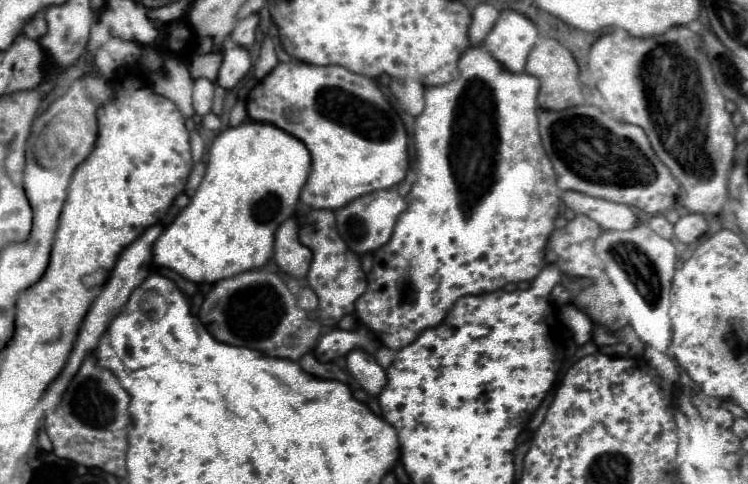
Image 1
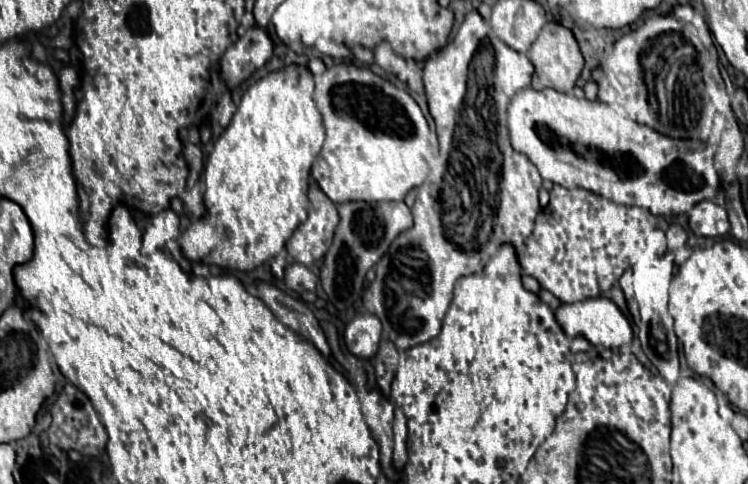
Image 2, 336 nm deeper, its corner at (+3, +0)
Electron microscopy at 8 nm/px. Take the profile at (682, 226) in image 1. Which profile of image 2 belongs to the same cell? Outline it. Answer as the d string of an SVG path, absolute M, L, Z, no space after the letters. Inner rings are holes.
M700 201L690 211L690 229L700 237L722 237L730 231L728 213L712 201Z

